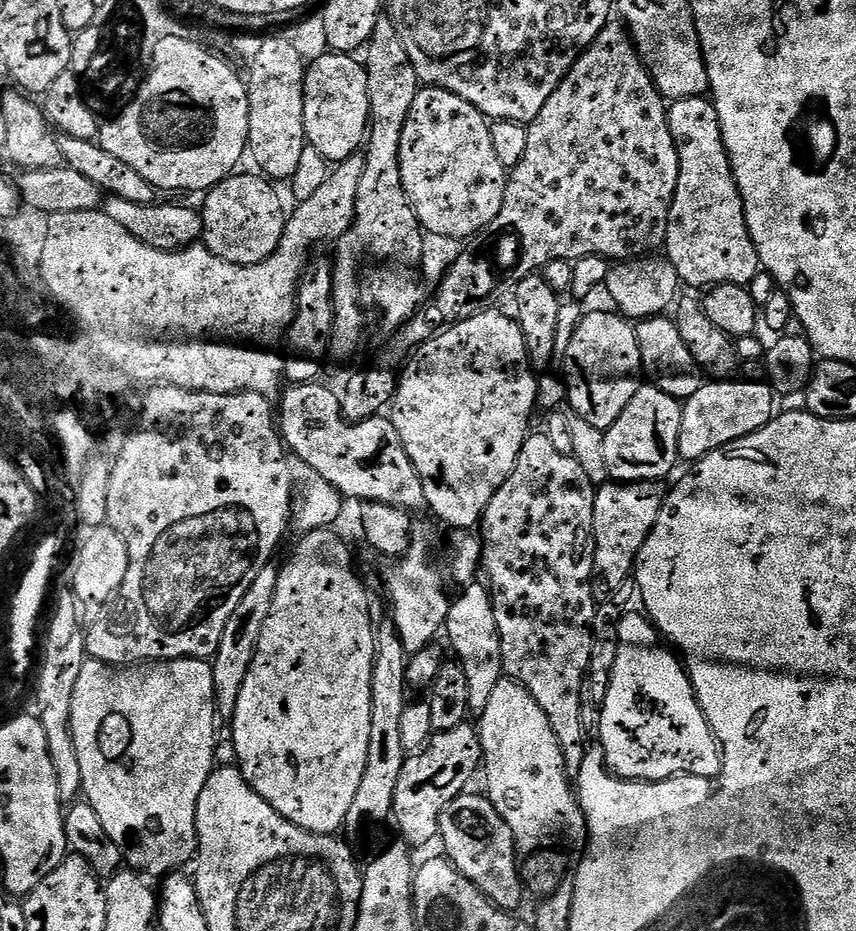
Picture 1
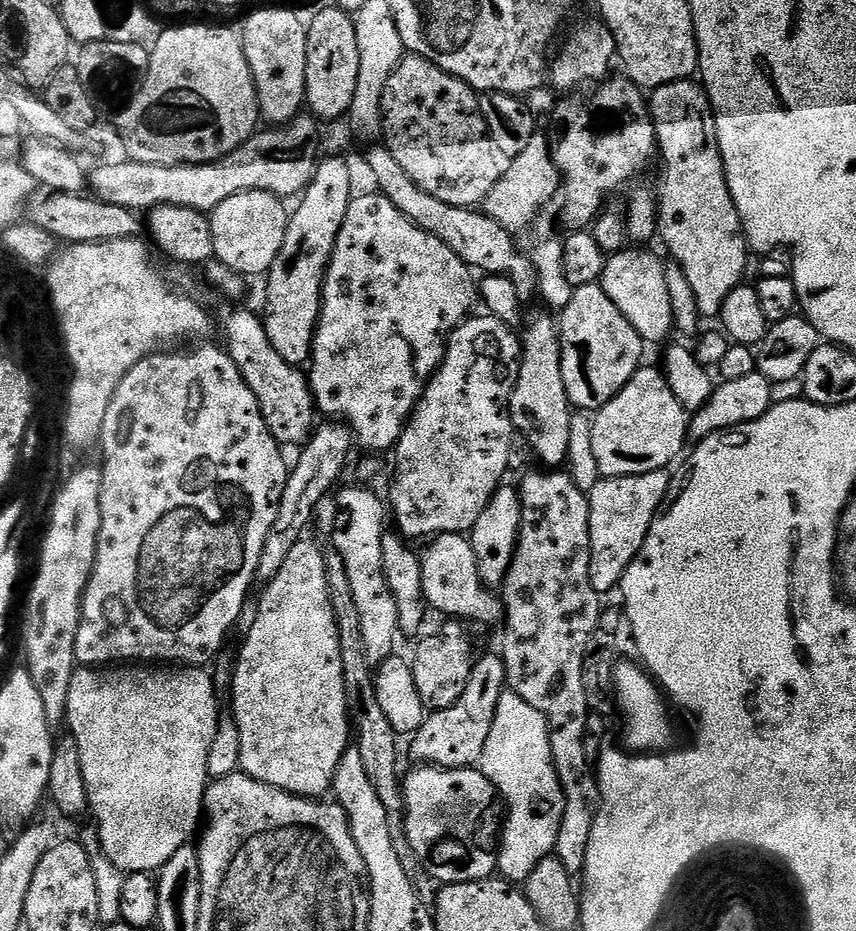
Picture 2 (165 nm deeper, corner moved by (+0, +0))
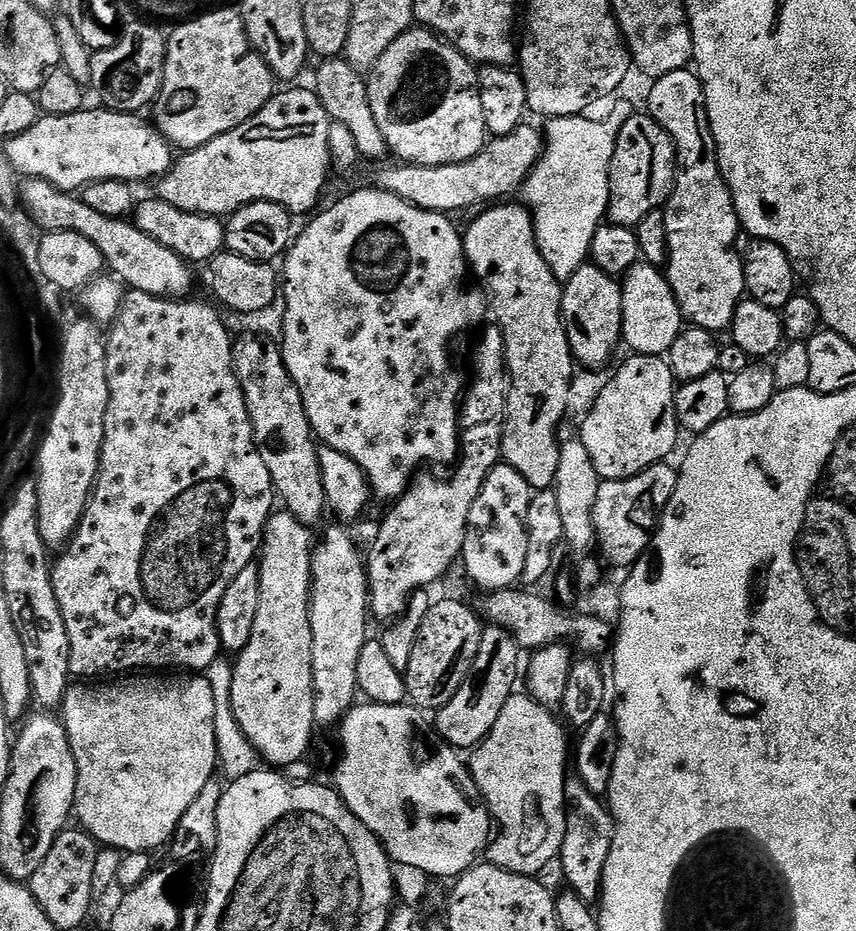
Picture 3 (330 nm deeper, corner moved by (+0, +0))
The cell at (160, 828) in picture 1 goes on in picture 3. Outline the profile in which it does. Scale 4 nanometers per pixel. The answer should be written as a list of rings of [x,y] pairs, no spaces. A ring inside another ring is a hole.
[[[136,674],[131,678],[120,678],[117,684],[108,684],[112,682],[76,682],[69,687],[67,694],[64,696],[64,703],[62,705],[62,719],[64,721],[64,728],[68,731],[70,738],[70,746],[74,754],[74,762],[76,763],[76,802],[74,805],[74,816],[78,821],[79,827],[83,831],[89,832],[92,837],[96,839],[97,845],[103,846],[105,849],[114,848],[119,849],[121,853],[146,852],[151,853],[152,848],[160,848],[169,843],[176,835],[176,827],[182,818],[182,814],[186,814],[186,810],[190,810],[190,804],[194,802],[194,798],[198,798],[198,794],[202,794],[202,786],[206,786],[206,782],[214,779],[214,773],[218,768],[218,761],[216,759],[216,735],[214,734],[214,718],[216,717],[216,694],[217,689],[212,688],[212,684],[207,680],[207,675],[204,674]]]

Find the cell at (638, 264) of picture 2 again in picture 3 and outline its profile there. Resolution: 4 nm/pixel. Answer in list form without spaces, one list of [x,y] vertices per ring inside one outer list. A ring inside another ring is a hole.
[[[643,262],[623,277],[623,343],[628,344],[635,355],[667,355],[684,329],[684,319],[677,299],[665,273],[652,264]]]

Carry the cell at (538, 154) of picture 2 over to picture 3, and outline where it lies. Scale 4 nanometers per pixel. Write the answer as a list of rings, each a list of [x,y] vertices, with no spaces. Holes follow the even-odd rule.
[[[619,97],[602,121],[584,114],[551,117],[544,126],[545,148],[520,191],[535,222],[536,241],[551,272],[562,282],[587,263],[594,234],[605,221],[610,198],[610,164],[623,126],[636,114],[632,101]]]

